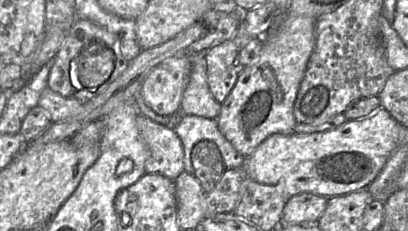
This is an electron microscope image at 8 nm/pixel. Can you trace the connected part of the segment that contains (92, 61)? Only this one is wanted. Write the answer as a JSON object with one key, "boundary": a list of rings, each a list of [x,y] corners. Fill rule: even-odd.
{"boundary":[[[100,41],[85,45],[79,56],[77,76],[83,89],[101,86],[112,74],[115,65],[113,51]]]}

